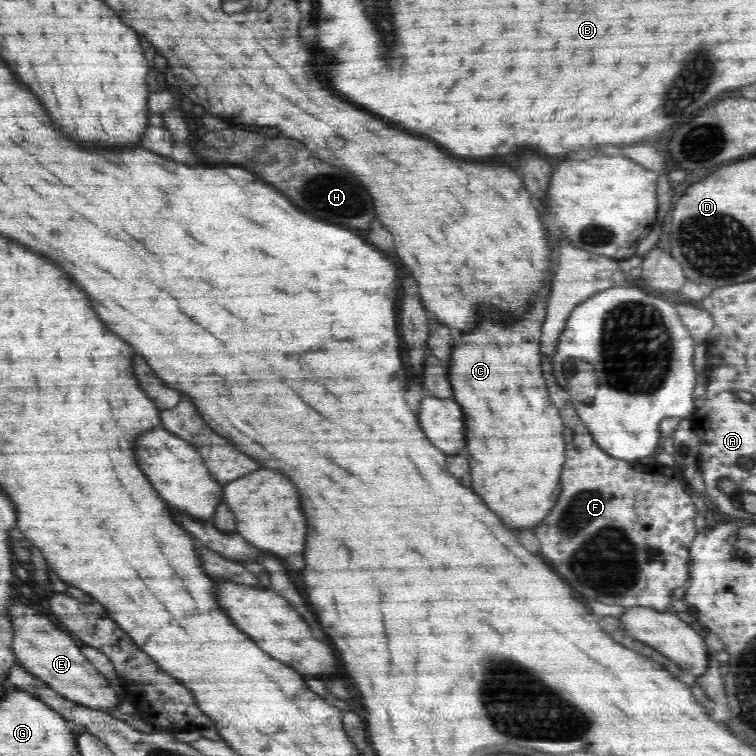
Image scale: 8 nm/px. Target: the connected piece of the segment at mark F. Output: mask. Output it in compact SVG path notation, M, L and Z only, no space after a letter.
M590 433L575 434L571 443L566 444L566 462L562 466L562 496L558 500L558 504L554 506L554 510L550 512L550 516L542 522L542 526L536 530L536 538L540 540L540 554L546 558L548 566L554 566L554 570L558 570L558 574L562 574L562 578L566 578L566 582L570 582L570 586L574 586L574 592L580 592L578 596L582 596L584 600L598 600L601 604L616 604L618 606L645 606L658 611L672 611L672 594L676 588L686 586L686 578L690 578L687 572L687 559L690 558L690 544L694 542L696 535L696 506L694 500L688 491L686 482L679 476L673 467L664 468L658 464L652 466L639 463L628 462L621 458L614 458L613 455L606 454Z

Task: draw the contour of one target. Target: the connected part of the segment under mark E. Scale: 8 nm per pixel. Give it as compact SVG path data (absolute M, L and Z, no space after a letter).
M14 602L14 606L10 608L10 616L12 648L18 664L72 702L102 713L109 714L118 710L118 696L109 685L109 680L80 652L80 646L76 646L68 633L58 630L46 616L36 614L30 606L22 606L20 602Z

